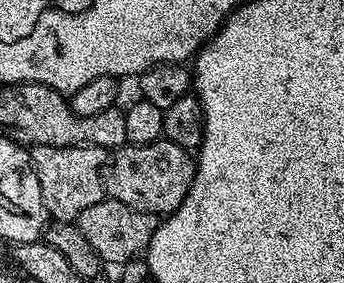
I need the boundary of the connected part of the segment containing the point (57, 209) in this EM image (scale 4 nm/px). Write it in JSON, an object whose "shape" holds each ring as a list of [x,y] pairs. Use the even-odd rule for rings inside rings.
{"shape":[[[94,144],[59,146],[36,146],[32,149],[33,169],[39,178],[39,190],[43,194],[46,213],[53,220],[75,222],[83,210],[106,199],[103,173],[107,167],[106,149]]]}

